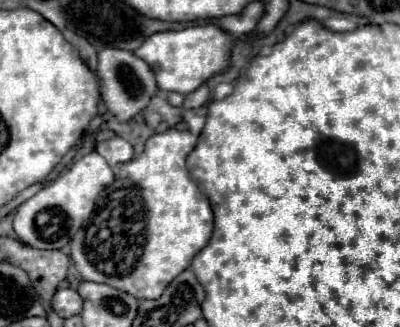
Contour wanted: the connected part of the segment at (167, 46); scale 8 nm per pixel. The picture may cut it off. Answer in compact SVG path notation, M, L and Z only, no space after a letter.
M212 24L192 26L174 32L156 32L150 38L146 38L144 44L138 50L134 50L134 54L138 58L144 58L144 62L152 66L160 90L190 94L200 84L204 84L210 76L224 72L228 68L228 58L230 58L226 50L228 38L230 36L226 32L222 32Z

